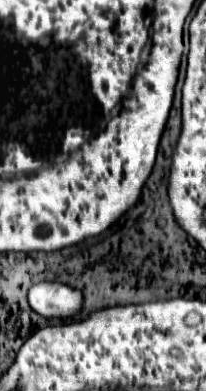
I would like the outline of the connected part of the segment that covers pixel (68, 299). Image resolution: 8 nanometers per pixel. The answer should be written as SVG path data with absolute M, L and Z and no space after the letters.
M42 281L28 291L30 307L42 317L72 317L82 307L82 293L54 281Z

